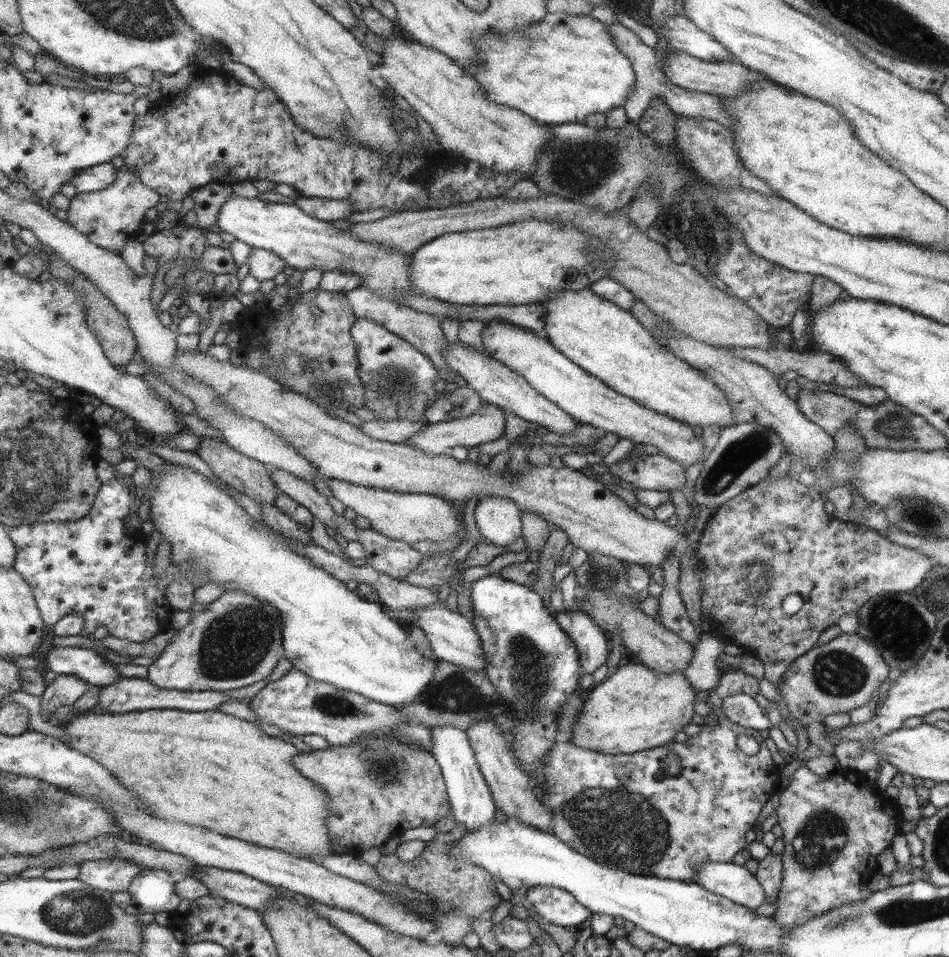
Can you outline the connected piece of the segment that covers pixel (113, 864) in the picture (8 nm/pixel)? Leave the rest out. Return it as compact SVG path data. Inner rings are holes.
M125 858L115 860L89 860L80 865L80 878L85 884L107 892L127 892L131 883L144 869L135 861Z

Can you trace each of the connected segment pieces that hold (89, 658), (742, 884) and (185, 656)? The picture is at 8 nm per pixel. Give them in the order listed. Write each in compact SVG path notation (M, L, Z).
M53 646L46 654L46 670L51 670L56 675L77 675L79 678L86 680L91 686L106 687L123 678L117 673L117 670L115 670L113 663L103 657L99 657L99 653L95 650L83 648L83 646Z
M703 862L694 868L694 882L735 904L751 910L763 902L763 889L744 865Z
M234 590L192 614L190 622L148 667L147 678L166 689L223 692L263 680L284 655L278 612L244 590Z

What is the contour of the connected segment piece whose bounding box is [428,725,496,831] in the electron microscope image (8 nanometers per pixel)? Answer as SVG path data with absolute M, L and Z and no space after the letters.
M437 725L430 728L430 736L432 738L428 751L434 756L442 772L450 804L449 815L467 831L491 824L491 820L495 820L494 798L491 797L490 788L485 784L486 781L474 759L474 751L466 737L466 731L453 725Z

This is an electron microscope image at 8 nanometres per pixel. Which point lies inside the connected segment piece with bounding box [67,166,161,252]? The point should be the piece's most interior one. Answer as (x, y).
(109, 217)

